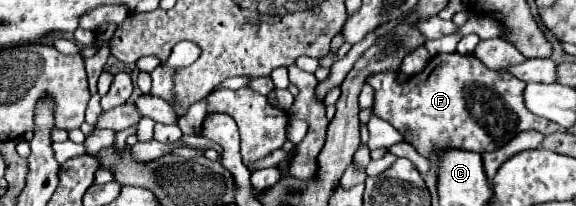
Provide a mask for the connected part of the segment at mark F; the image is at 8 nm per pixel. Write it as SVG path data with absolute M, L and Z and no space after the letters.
M437 54L429 60L423 72L415 74L405 84L397 84L395 78L397 72L381 72L367 78L375 88L373 110L379 118L397 128L405 136L405 142L413 144L419 154L427 154L433 144L451 144L453 148L473 152L493 152L519 132L535 130L541 134L553 134L559 130L555 122L525 110L525 104L521 102L521 88L525 88L525 82L507 72L489 70L471 54Z

